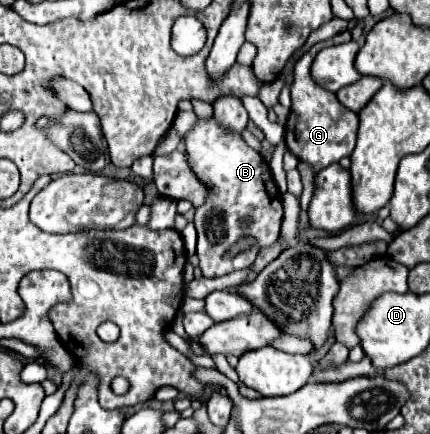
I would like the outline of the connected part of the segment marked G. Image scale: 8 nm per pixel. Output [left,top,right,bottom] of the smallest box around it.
[286,32,358,174]

